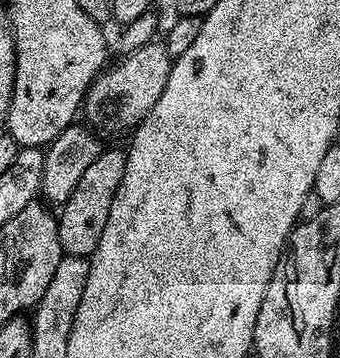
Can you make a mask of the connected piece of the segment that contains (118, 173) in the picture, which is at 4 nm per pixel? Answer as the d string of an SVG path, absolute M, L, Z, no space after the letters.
M103 149L87 169L83 169L83 177L79 177L79 185L67 197L67 201L60 204L57 215L57 232L59 233L59 245L65 255L92 256L94 249L99 245L99 237L103 237L103 225L107 225L107 213L111 213L111 201L115 201L115 193L119 189L119 181L123 181L123 169L125 168L125 151L109 151Z

